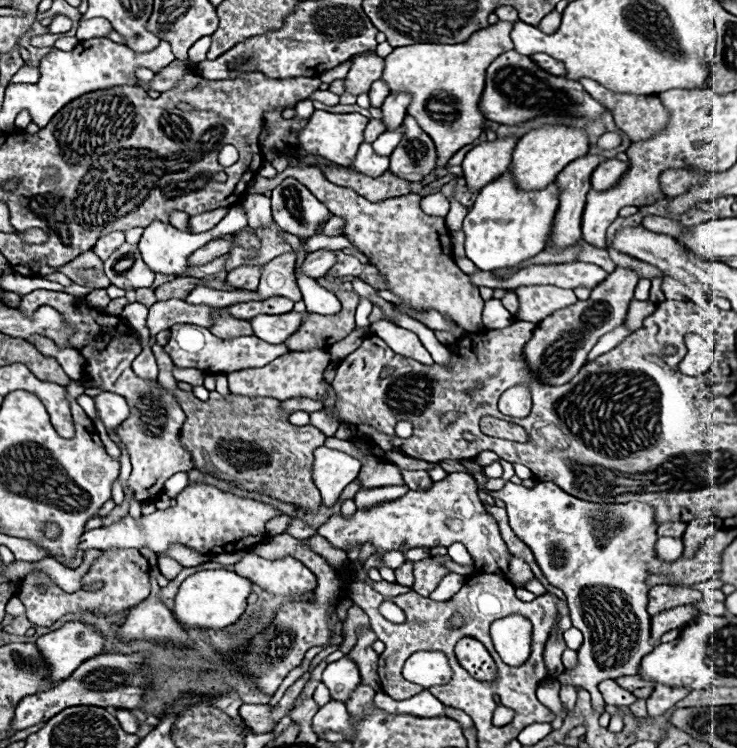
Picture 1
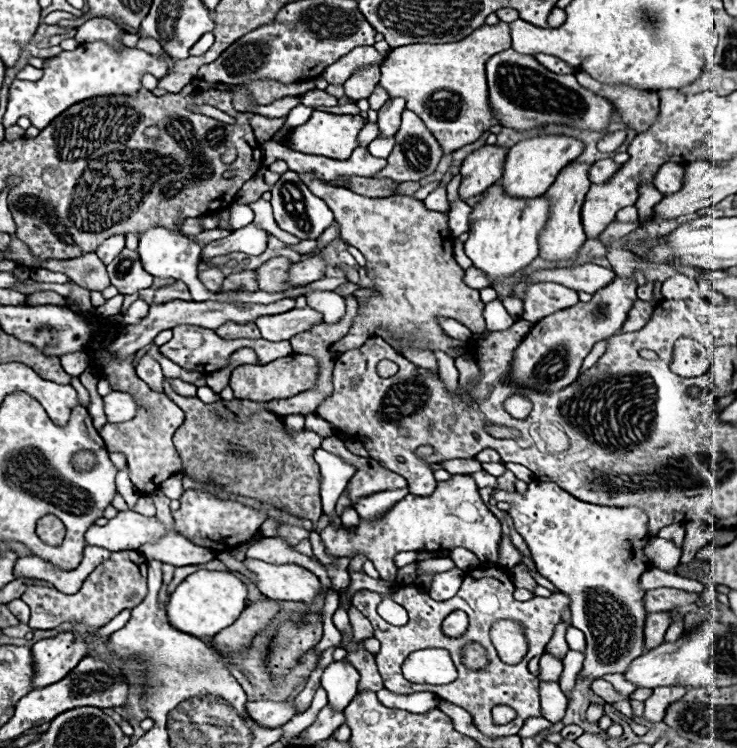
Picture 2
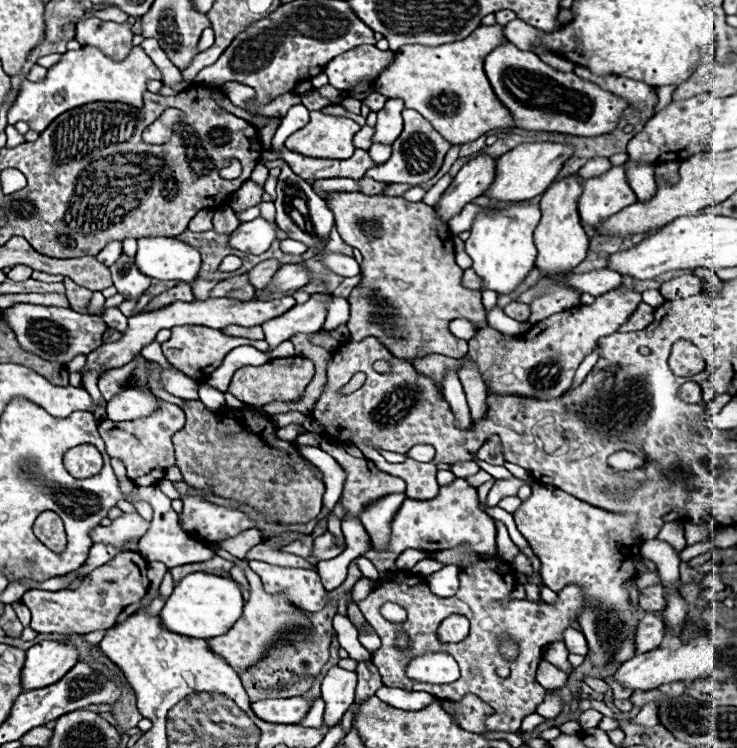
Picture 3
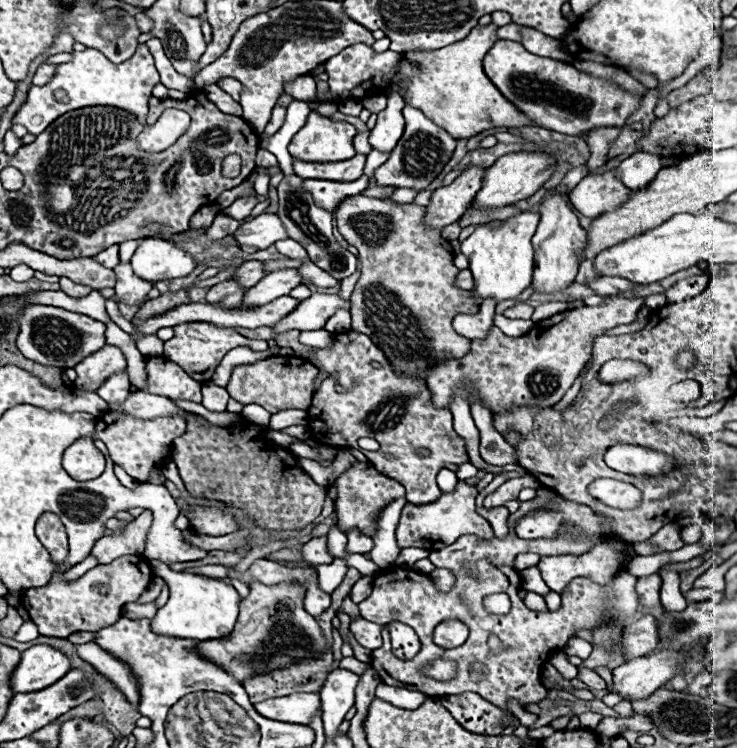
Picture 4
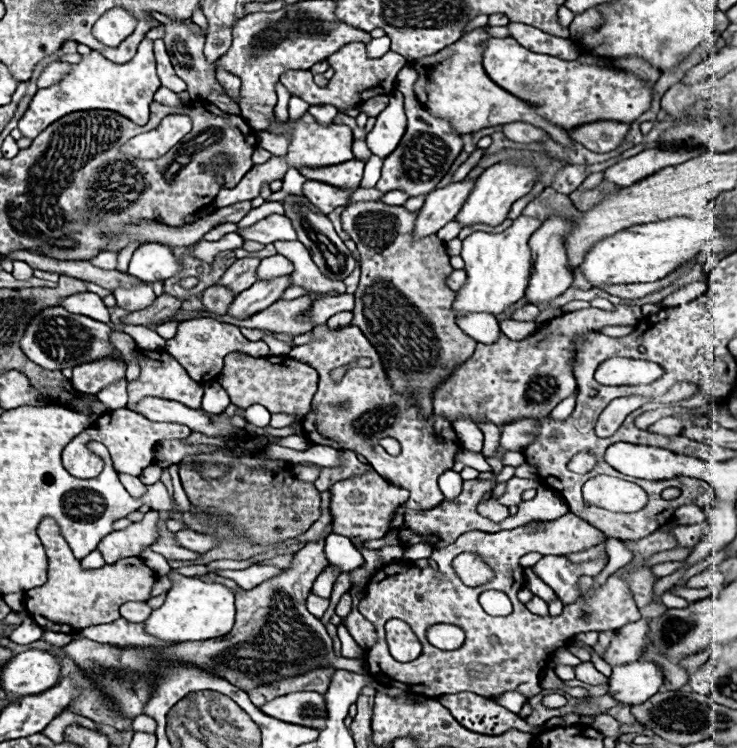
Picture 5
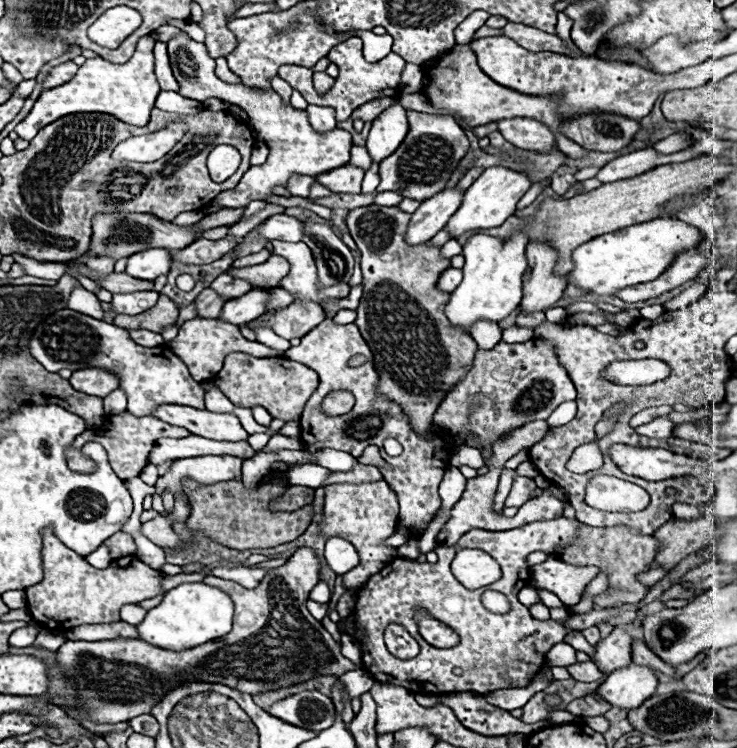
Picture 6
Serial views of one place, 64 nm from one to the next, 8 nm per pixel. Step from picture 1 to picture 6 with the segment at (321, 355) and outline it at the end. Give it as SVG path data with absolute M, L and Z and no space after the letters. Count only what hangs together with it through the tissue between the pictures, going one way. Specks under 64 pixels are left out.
M232 352L226 356L224 368L214 376L214 382L236 406L262 406L272 418L296 422L300 420L308 396L318 388L318 374L288 358L252 358L248 354Z

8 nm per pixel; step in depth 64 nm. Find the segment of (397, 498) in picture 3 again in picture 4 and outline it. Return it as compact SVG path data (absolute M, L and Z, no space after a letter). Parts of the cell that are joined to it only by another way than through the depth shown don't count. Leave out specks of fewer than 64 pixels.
M398 498L394 502L390 502L378 522L376 522L376 534L372 536L374 538L374 548L370 550L370 558L374 564L378 564L382 570L390 568L394 564L394 560L398 558L400 554L400 548L396 546L396 536L394 536L394 530L400 522L400 514L402 514L402 506L406 504L406 498Z

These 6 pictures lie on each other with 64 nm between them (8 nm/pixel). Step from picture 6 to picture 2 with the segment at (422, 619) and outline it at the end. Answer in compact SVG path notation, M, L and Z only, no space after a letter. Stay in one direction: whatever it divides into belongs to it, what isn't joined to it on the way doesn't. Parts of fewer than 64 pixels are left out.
M452 612L444 622L442 622L442 632L448 636L448 638L458 638L466 632L468 628L468 616L464 612Z

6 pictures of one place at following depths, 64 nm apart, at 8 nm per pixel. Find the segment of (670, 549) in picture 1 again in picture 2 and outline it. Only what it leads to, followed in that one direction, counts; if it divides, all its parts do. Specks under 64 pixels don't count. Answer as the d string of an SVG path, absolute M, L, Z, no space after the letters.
M652 538L648 542L648 546L644 548L644 554L650 558L652 566L656 566L656 568L660 568L668 574L674 574L674 568L680 564L682 550L678 546L674 546L672 542L668 542L668 540Z

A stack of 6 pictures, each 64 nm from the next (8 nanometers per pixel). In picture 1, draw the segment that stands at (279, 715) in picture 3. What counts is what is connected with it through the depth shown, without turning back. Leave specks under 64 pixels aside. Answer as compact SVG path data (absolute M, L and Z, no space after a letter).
M242 704L240 716L252 732L270 732L278 724L278 720L272 718L272 710L270 704Z

